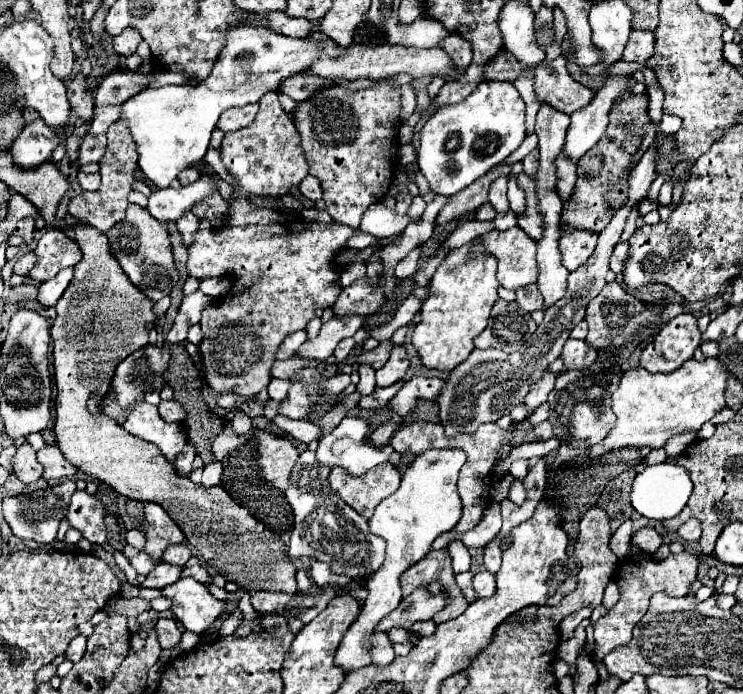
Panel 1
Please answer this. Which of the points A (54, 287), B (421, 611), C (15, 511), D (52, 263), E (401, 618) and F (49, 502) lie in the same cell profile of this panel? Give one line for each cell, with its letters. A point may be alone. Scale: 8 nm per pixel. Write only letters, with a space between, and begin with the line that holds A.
A
B E
C F
D

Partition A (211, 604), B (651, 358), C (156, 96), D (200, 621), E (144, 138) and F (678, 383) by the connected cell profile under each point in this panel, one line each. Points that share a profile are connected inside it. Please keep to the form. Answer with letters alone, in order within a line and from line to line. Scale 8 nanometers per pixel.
A D
B
C E
F

